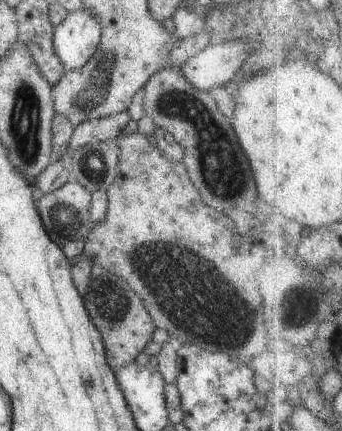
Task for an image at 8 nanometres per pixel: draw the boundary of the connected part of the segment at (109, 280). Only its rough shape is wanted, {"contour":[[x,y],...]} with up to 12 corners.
{"contour":[[104,272],[82,298],[110,368],[135,362],[156,325],[123,279]]}

